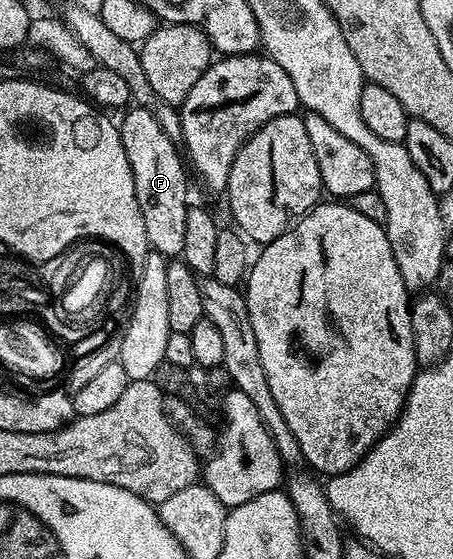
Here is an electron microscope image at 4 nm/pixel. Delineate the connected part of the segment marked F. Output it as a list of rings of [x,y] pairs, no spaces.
[[[133,105],[122,115],[125,116],[119,119],[119,130],[131,173],[135,177],[135,197],[139,197],[139,213],[143,213],[147,241],[150,248],[160,255],[180,256],[187,230],[187,209],[191,206],[189,183],[185,180],[186,160],[178,144],[167,137],[163,125],[155,119],[155,113]]]

